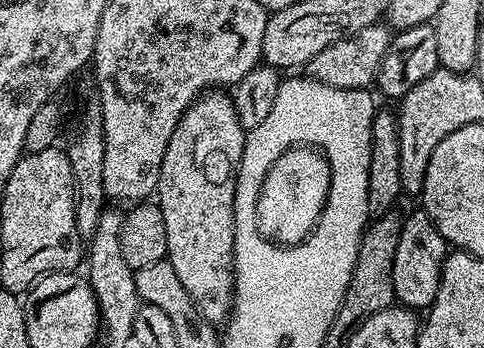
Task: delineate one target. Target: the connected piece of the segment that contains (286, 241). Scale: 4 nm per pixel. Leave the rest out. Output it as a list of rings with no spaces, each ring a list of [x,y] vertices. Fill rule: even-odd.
[[[294,147],[283,151],[279,159],[267,171],[263,179],[263,187],[259,191],[257,200],[257,226],[259,231],[268,241],[275,242],[276,245],[298,245],[301,241],[306,241],[309,234],[317,226],[319,215],[324,211],[329,200],[329,184],[331,175],[329,174],[329,160],[325,158],[324,152],[317,147]],[[295,157],[295,197],[289,195],[289,167],[291,163],[285,159]]]

